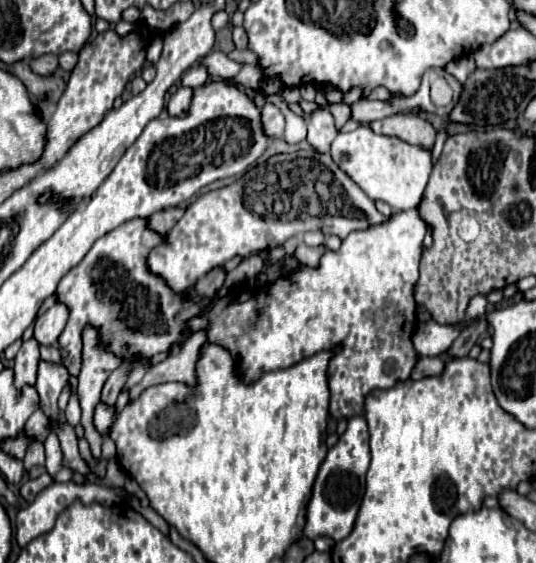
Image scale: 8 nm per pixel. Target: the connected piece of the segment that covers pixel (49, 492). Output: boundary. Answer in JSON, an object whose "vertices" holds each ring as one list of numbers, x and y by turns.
{"vertices":[[53,481,49,487,45,487,45,489,35,497,35,501,33,501,31,505,23,507,23,509,17,513,17,543,19,543,21,547,25,547,31,539,35,539,35,537,39,537,39,535,51,531,53,525,55,525,55,521,57,521,57,517,59,517,59,513,61,513,65,507,69,507,71,503,75,503,75,501,81,501,83,505,97,502,105,507,111,507,120,500,121,498,117,496,113,489,105,486,91,485,91,483,87,483,87,485,77,485,77,483,73,483,73,481,69,481,69,483,57,483,57,481]]}

